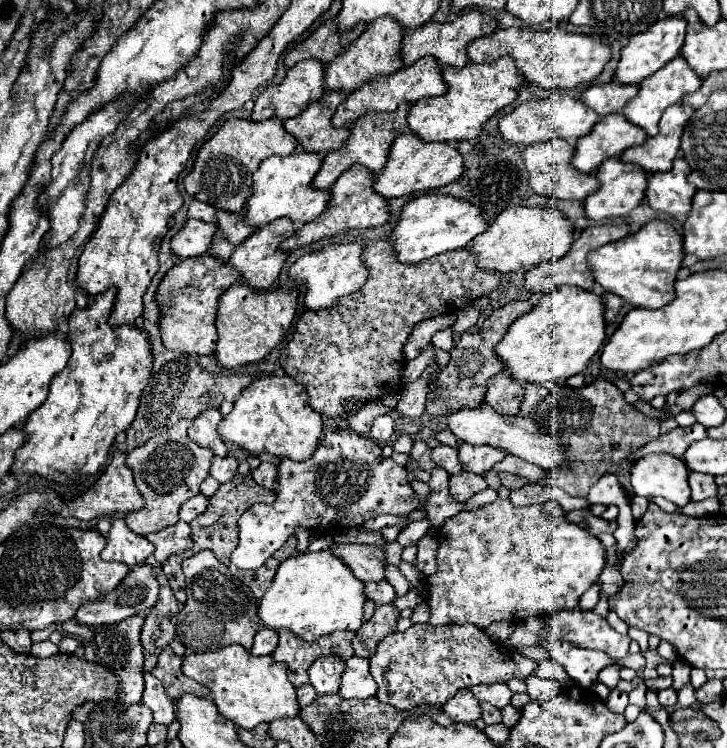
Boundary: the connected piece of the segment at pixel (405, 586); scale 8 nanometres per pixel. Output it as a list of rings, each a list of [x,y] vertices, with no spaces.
[[[385,564],[385,572],[387,572],[387,580],[393,584],[397,596],[403,596],[403,594],[409,592],[409,582],[407,582],[407,578],[399,572],[397,566],[393,566],[393,564]]]

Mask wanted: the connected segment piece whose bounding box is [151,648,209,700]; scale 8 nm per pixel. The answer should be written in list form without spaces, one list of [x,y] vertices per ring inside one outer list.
[[[165,648],[157,660],[157,666],[153,668],[153,676],[159,678],[167,690],[167,694],[171,698],[179,698],[181,694],[197,694],[197,696],[209,696],[209,688],[197,684],[195,680],[187,678],[183,672],[181,672],[181,662],[183,658],[177,656],[171,648]]]

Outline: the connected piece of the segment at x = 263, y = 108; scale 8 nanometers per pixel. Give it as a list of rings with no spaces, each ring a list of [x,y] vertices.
[[[305,60],[287,70],[287,76],[277,86],[267,86],[255,100],[251,122],[263,122],[267,118],[287,120],[301,114],[309,104],[317,102],[323,96],[323,64],[319,60]]]

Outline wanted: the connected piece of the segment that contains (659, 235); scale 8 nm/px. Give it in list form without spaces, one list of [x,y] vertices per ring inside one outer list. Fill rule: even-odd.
[[[655,218],[645,226],[641,226],[641,230],[637,230],[635,234],[605,244],[597,248],[597,252],[589,254],[593,278],[607,292],[621,296],[631,306],[661,308],[673,298],[675,274],[681,268],[681,260],[683,260],[681,244],[683,240],[671,224],[661,218]]]

